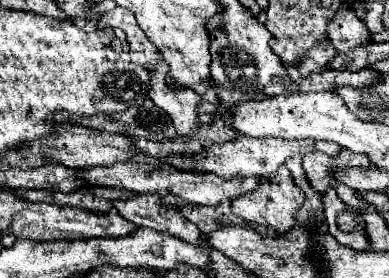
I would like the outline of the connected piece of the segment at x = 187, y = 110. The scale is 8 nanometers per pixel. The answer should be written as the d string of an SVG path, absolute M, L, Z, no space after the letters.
M158 61L150 69L148 97L156 103L156 107L160 107L164 113L170 115L178 135L192 135L192 131L200 127L200 123L196 121L198 117L196 107L200 97L194 91L188 91L186 87L172 89L166 83L166 73L168 73L168 65L164 61Z

